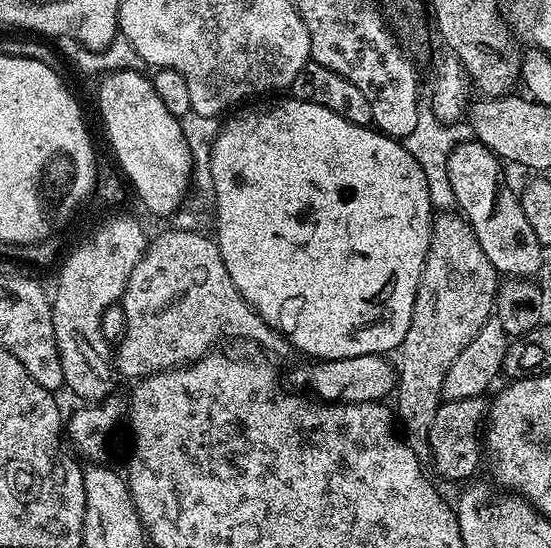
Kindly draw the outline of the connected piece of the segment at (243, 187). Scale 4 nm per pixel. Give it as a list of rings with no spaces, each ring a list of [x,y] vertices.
[[[291,96],[284,97],[281,102],[272,102],[269,106],[252,104],[244,108],[249,110],[241,109],[236,112],[241,114],[233,113],[227,119],[229,122],[225,121],[221,125],[212,145],[210,172],[214,180],[211,193],[214,210],[216,206],[214,241],[220,250],[222,264],[226,264],[226,272],[230,272],[234,288],[238,288],[238,292],[255,310],[256,315],[270,329],[281,334],[293,351],[301,350],[302,353],[309,354],[309,359],[357,358],[367,354],[387,355],[388,350],[399,351],[406,336],[406,328],[410,328],[416,289],[422,280],[422,270],[432,239],[434,207],[426,175],[418,161],[410,156],[403,141],[381,134],[372,126],[350,124],[350,120],[342,120],[338,112],[330,112],[330,108],[322,108],[322,104],[310,104]]]

